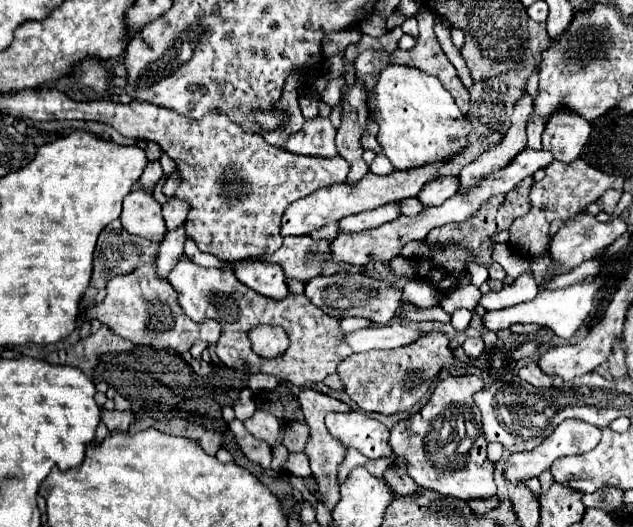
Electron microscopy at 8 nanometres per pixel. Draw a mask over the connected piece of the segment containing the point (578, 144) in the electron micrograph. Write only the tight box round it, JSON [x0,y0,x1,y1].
[543,112,591,164]

